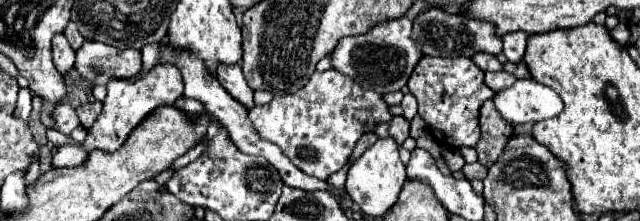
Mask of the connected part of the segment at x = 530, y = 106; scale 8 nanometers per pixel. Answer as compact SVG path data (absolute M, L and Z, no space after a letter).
M517 79L511 87L497 91L493 103L509 123L537 123L561 113L563 101L551 89L535 79Z

